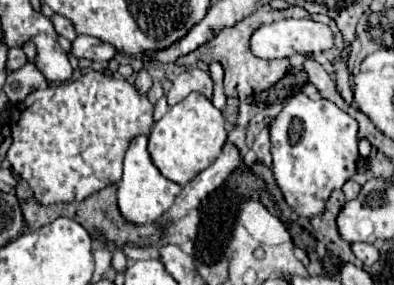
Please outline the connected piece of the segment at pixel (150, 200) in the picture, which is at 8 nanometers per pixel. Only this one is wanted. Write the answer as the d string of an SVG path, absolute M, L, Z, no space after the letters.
M140 134L130 140L130 146L124 158L124 176L118 184L118 208L122 216L134 224L156 222L172 206L172 200L180 194L180 188L182 188L180 184L160 174L160 170L152 164L146 146L148 146L148 134Z

